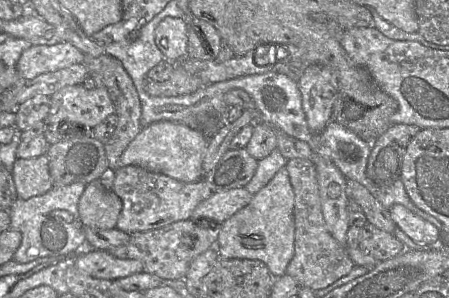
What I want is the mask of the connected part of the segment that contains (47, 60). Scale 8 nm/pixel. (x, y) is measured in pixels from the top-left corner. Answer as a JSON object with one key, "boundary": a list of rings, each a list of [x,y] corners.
{"boundary":[[[68,41],[55,45],[33,45],[26,49],[16,65],[25,80],[85,63],[85,54]]]}

